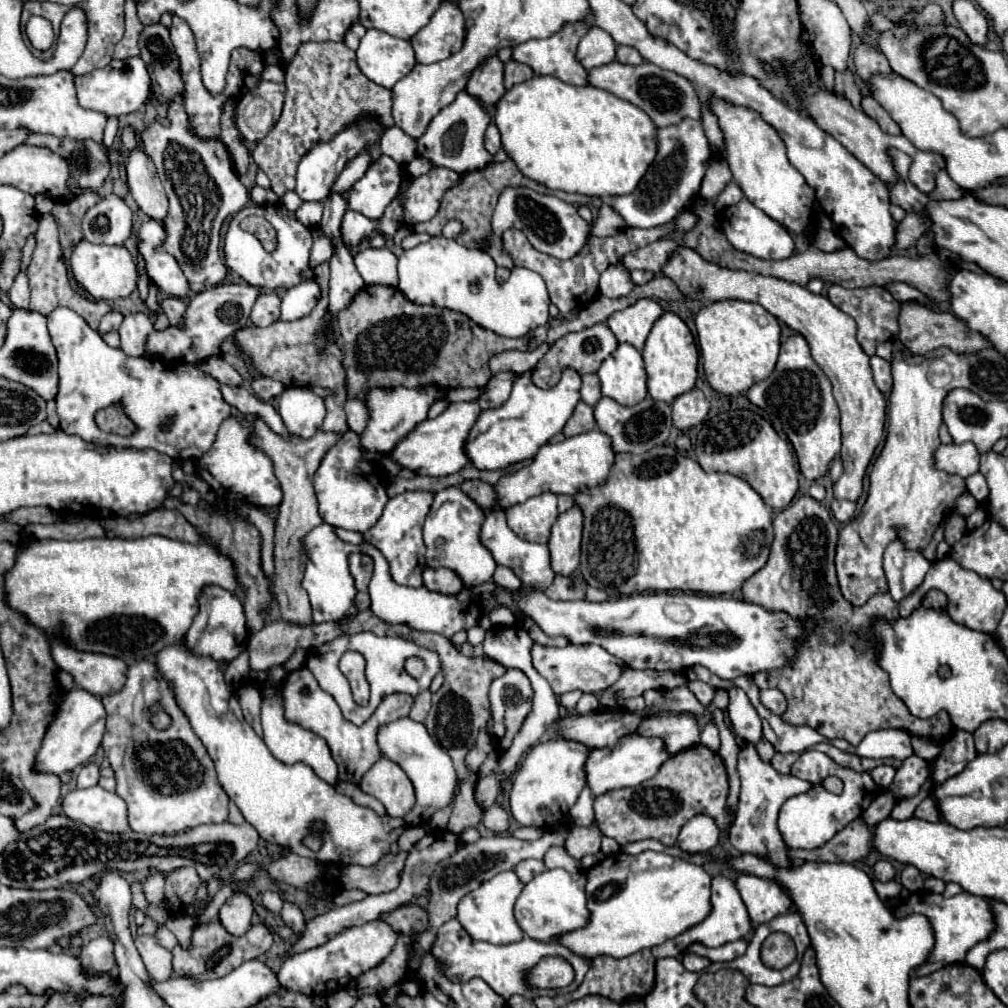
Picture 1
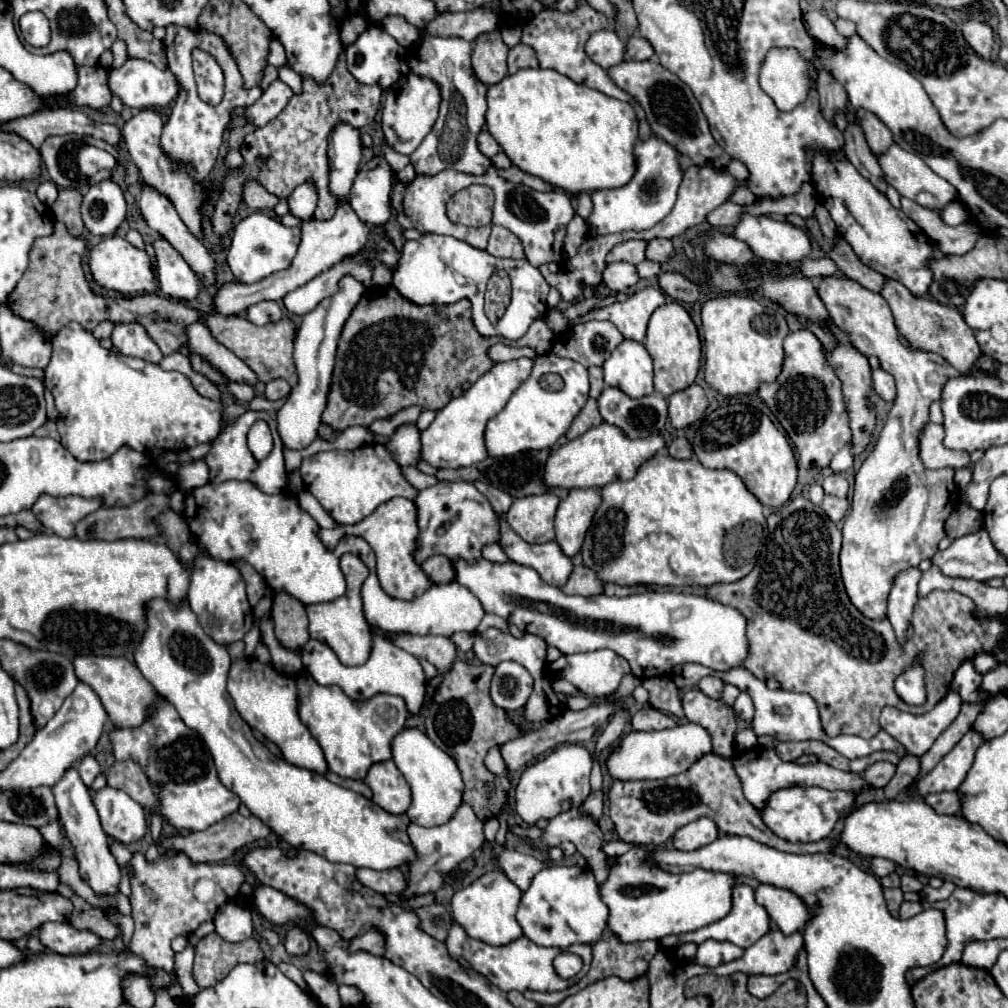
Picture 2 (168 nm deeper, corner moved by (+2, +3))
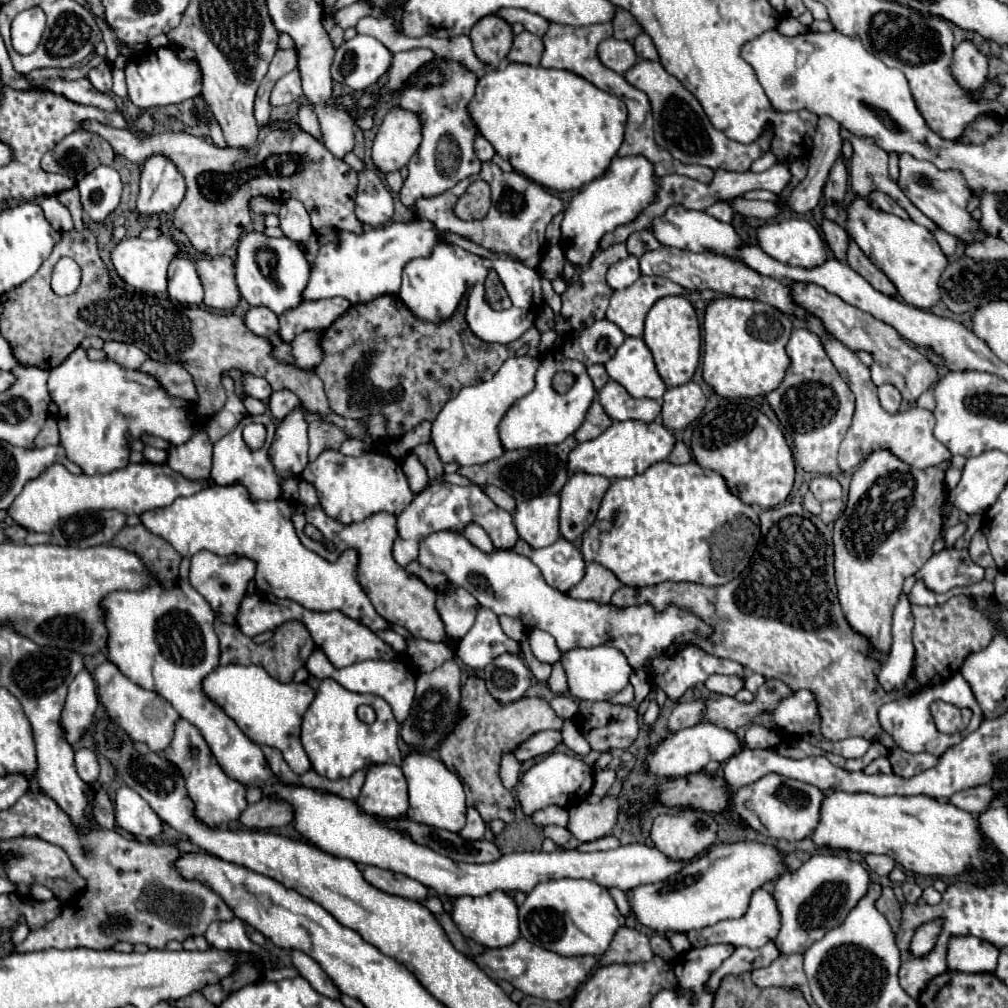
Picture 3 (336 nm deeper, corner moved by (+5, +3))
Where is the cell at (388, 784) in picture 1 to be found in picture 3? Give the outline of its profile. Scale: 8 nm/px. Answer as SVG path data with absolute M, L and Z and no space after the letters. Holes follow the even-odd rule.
M373 765L367 771L365 785L357 797L357 805L383 819L395 819L407 813L407 781L397 765Z

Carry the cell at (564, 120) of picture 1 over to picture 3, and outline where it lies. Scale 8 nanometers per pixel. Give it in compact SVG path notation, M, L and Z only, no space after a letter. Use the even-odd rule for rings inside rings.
M509 63L497 71L487 71L477 83L477 93L469 103L469 113L479 133L493 143L493 149L507 159L517 173L523 173L531 181L555 191L577 191L605 175L611 159L623 143L627 123L627 107L615 95L585 83L585 79L571 71L531 67L523 63Z

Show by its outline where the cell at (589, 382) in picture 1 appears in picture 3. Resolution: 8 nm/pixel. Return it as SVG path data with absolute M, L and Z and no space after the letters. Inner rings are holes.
M591 365L587 369L587 373L589 373L589 377L591 377L591 381L593 381L593 385L595 385L597 391L609 381L609 375L607 375L607 371L605 371L603 365Z

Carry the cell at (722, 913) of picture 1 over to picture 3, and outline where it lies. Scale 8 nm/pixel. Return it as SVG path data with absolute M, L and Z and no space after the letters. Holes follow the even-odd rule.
M755 889L753 895L751 895L751 903L749 903L743 917L719 921L717 925L711 925L711 927L705 927L705 929L699 929L699 931L689 931L687 939L693 947L711 945L711 943L731 943L735 947L757 949L757 947L765 945L767 941L773 941L777 937L779 927L781 927L781 923L779 923L779 915L777 915L777 905L773 903L771 893L767 893L765 889Z

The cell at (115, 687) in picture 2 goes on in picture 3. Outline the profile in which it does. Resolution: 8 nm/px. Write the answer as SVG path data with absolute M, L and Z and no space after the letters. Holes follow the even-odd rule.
M103 661L101 665L97 665L93 671L93 679L97 683L101 703L107 709L111 721L117 727L121 727L131 741L143 741L155 753L161 753L169 745L169 741L173 737L173 723L179 719L179 715L167 699L133 683L111 661Z

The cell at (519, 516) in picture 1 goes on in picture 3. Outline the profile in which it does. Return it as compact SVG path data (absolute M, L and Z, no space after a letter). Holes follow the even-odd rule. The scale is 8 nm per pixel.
M559 495L533 497L519 503L513 513L513 523L523 541L531 547L547 547L559 539Z

